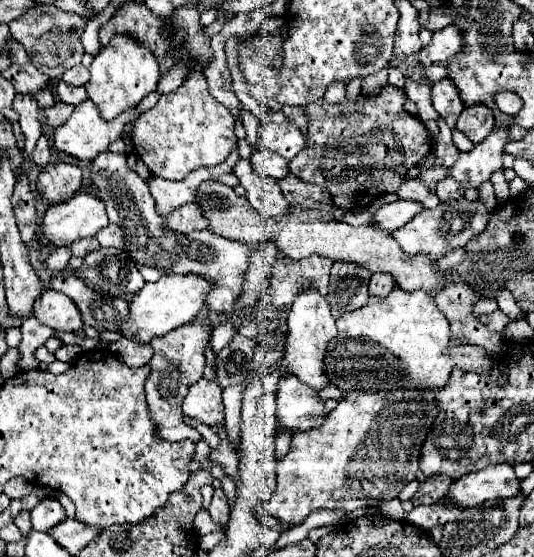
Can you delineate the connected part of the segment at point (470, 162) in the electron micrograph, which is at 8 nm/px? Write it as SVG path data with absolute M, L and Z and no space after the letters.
M509 125L495 127L481 143L473 147L473 151L461 153L453 167L430 168L422 171L418 177L428 187L446 176L453 177L463 187L477 187L479 183L487 181L491 173L503 167L503 149L509 141L509 131Z

